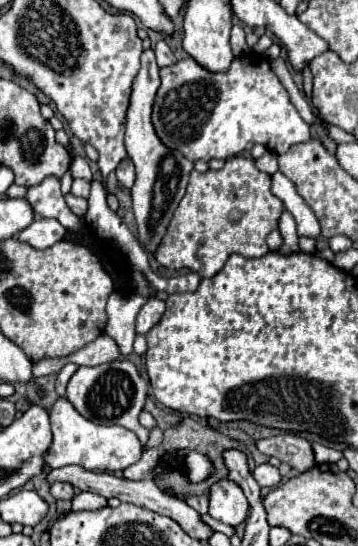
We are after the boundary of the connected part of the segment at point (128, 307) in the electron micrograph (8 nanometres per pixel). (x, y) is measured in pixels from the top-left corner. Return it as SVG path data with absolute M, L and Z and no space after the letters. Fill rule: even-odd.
M113 292L107 300L107 326L105 334L109 334L123 356L133 352L133 340L135 340L135 316L141 310L141 306L147 302L145 296L139 294L117 294Z

